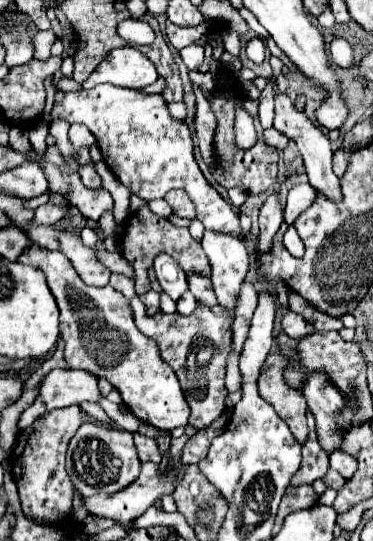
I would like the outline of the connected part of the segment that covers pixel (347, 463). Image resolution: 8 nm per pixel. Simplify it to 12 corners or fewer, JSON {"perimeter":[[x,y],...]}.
{"perimeter":[[340,451],[330,453],[330,469],[350,479],[356,459]]}

